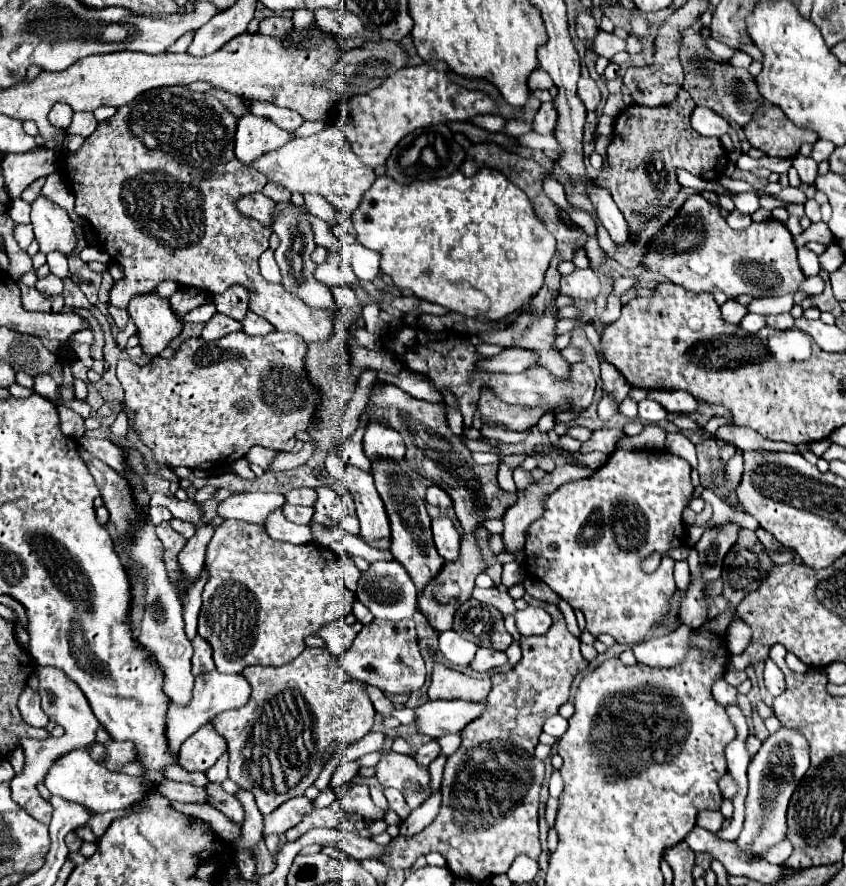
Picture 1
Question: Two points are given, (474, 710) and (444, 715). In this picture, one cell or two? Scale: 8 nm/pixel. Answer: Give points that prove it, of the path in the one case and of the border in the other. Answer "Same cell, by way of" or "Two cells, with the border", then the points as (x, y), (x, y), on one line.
Same cell, by way of (459, 711)

